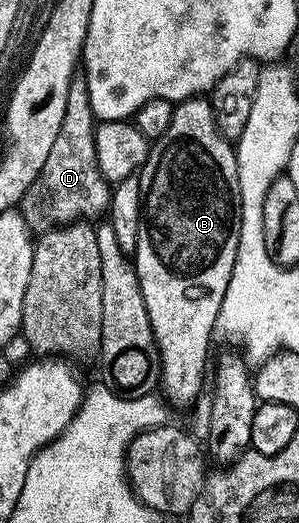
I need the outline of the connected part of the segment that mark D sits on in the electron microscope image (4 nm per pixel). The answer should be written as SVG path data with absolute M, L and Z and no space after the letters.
M76 80L70 85L64 124L60 124L56 144L52 144L52 152L48 152L48 160L44 160L44 168L40 168L40 176L36 176L32 188L28 188L20 203L20 212L35 235L45 234L55 226L66 226L70 222L95 220L109 211L112 186L100 172L96 160L95 125L86 83Z

